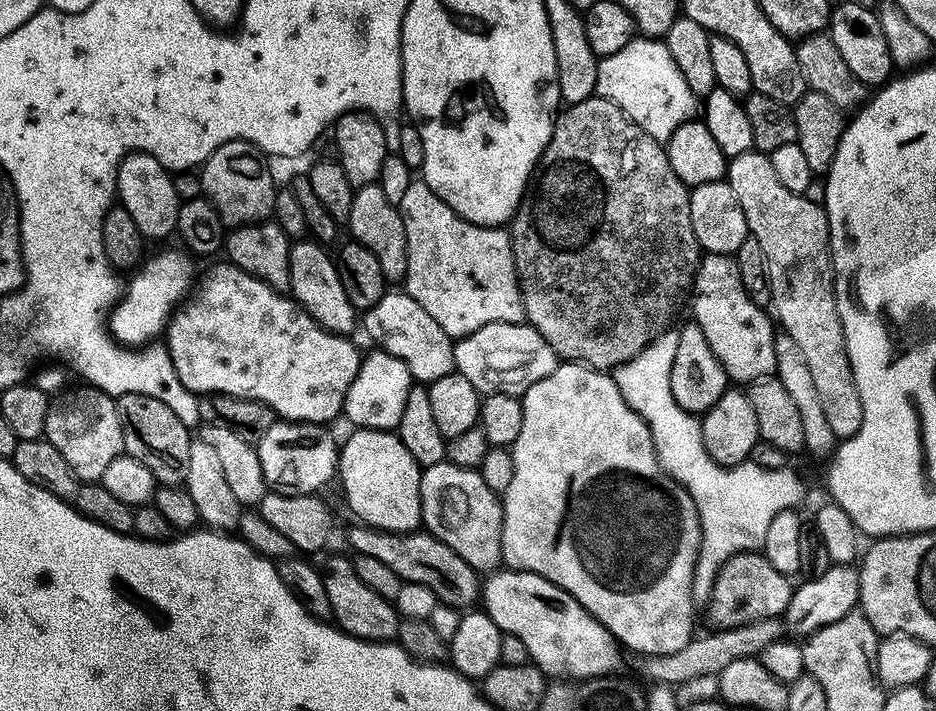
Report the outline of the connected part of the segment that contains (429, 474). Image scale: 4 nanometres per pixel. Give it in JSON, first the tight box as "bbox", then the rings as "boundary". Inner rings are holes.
{"bbox":[420,462,504,574],"boundary":[[[449,462],[427,465],[420,473],[420,515],[423,527],[450,546],[478,573],[491,574],[501,567],[504,558],[504,505],[501,497],[486,486],[476,468],[463,468]]]}

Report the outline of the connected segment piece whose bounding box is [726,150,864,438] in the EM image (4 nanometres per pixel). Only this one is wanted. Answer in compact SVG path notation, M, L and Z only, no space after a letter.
M753 150L731 157L726 179L734 194L738 194L738 202L742 202L749 233L758 238L768 259L771 311L779 327L798 342L798 350L802 350L802 358L806 358L806 366L814 374L830 430L838 438L853 436L862 426L864 407L856 389L836 305L834 261L825 209L817 201L816 205L807 200L807 195L786 190L778 182L778 174L774 174L771 155L763 152Z

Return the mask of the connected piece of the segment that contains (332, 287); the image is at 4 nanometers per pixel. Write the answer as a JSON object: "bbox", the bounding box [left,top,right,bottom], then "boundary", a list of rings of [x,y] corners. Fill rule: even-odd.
{"bbox":[288,242,358,333],"boundary":[[[304,242],[293,243],[288,250],[288,288],[292,299],[329,332],[351,333],[355,324],[357,327],[358,312],[353,308],[350,298],[346,298],[337,261],[333,257],[331,260],[319,243],[300,243]]]}

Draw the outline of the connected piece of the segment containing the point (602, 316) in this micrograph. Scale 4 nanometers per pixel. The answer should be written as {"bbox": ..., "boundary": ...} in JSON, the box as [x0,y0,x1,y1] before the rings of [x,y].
{"bbox":[510,94,702,370],"boundary":[[[595,94],[589,100],[567,105],[555,117],[552,136],[544,148],[544,156],[564,156],[564,160],[554,161],[544,173],[539,173],[540,185],[537,186],[536,192],[529,191],[525,195],[516,207],[516,215],[510,221],[512,257],[516,267],[516,279],[520,282],[520,296],[524,299],[524,314],[527,323],[536,328],[538,334],[546,338],[546,342],[550,342],[561,361],[586,364],[597,370],[614,370],[617,365],[634,359],[642,349],[653,347],[656,341],[652,340],[658,339],[667,330],[668,323],[676,312],[676,299],[687,288],[689,291],[693,287],[702,249],[696,241],[690,222],[690,188],[680,181],[678,174],[674,174],[665,145],[661,141],[650,138],[650,134],[638,127],[613,100]]]}

